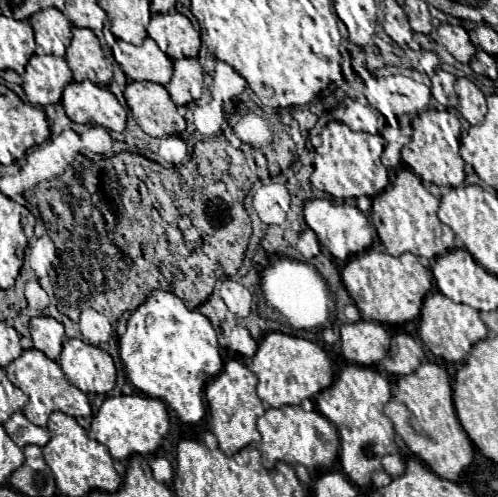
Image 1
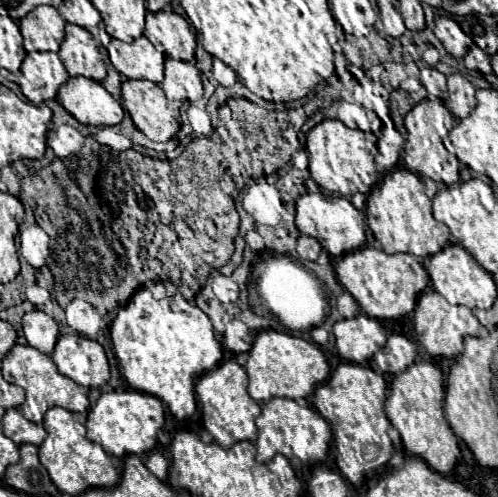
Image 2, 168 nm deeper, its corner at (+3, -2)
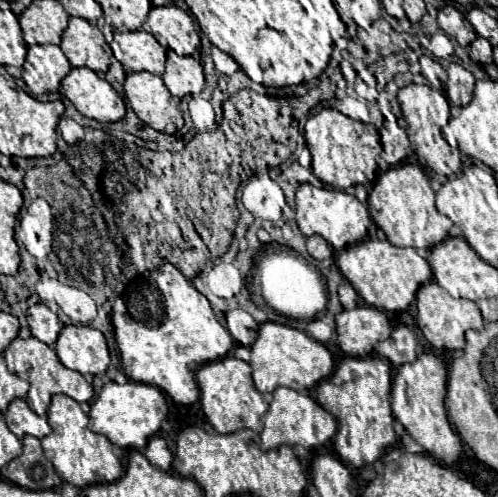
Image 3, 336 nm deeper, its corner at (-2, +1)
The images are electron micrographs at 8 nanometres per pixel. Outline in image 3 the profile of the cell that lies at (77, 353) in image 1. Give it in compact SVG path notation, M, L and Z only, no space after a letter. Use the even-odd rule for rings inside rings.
M68 325L60 331L54 345L60 361L82 375L104 375L110 365L110 353L104 335L88 325Z

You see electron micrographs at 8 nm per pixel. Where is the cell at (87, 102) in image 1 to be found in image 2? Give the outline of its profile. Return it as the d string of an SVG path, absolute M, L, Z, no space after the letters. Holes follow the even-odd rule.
M75 76L61 84L57 100L81 124L115 126L123 120L121 104L101 86L101 82L85 76Z

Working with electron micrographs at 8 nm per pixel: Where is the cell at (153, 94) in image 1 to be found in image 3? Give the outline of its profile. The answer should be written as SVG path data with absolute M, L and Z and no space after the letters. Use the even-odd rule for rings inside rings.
M148 71L130 73L124 81L124 95L134 113L160 133L176 133L182 129L180 99L172 97L158 75Z

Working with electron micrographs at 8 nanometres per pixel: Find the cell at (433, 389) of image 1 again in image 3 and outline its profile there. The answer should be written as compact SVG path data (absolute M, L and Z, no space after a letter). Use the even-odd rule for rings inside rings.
M422 353L412 363L406 363L398 369L394 383L392 383L392 415L398 419L406 433L420 445L428 455L432 455L442 465L452 465L458 461L462 451L462 441L458 433L452 429L446 409L444 409L444 397L446 397L446 365L434 357L432 353Z

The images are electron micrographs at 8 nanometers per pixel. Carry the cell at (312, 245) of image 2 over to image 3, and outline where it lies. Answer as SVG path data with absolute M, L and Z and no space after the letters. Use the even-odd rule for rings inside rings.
M318 235L306 239L306 249L308 249L308 253L310 253L314 259L318 259L318 261L322 261L322 259L326 259L326 257L332 257L332 253L334 253L332 247L328 245L328 241L326 241L324 237L318 237Z

